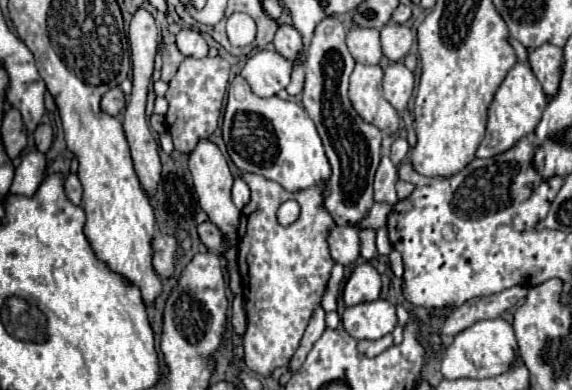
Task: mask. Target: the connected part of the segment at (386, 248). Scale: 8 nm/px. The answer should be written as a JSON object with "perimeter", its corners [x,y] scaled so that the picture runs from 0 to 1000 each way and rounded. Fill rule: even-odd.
{"perimeter":[[[663,585],[659,590],[659,641],[663,641],[663,651],[680,651],[684,646],[684,621],[680,621],[680,610],[677,610],[677,585]]]}

